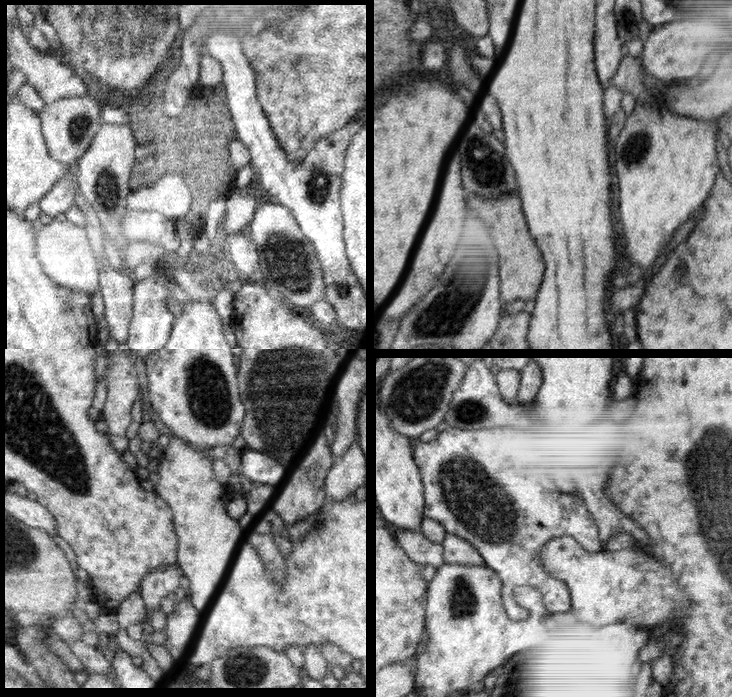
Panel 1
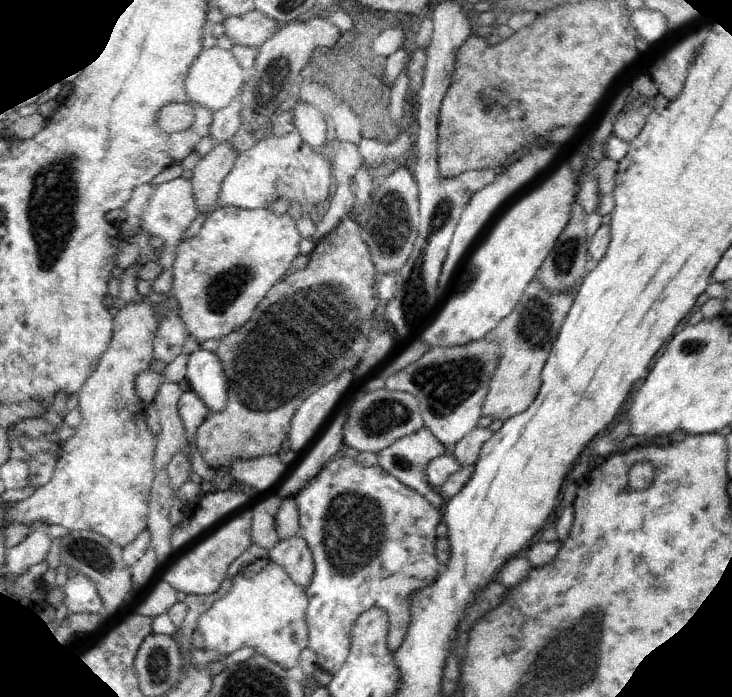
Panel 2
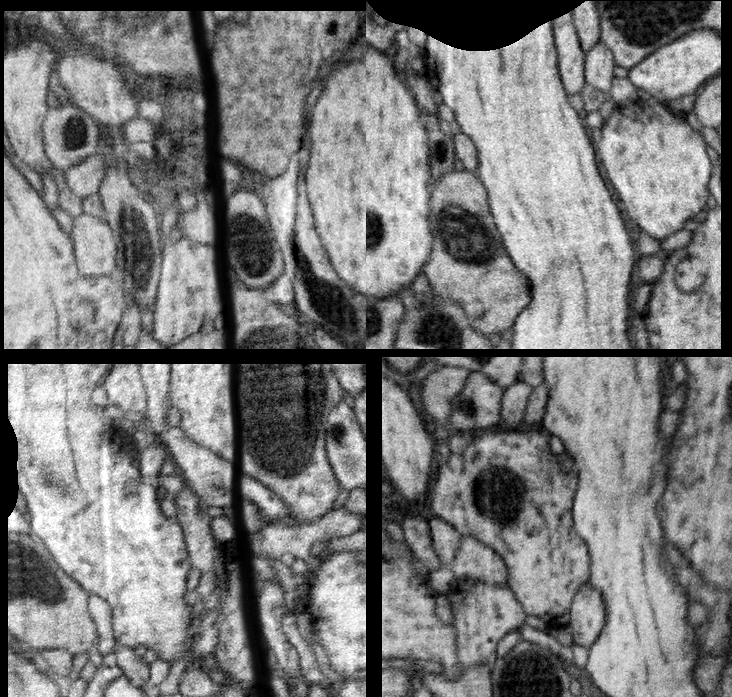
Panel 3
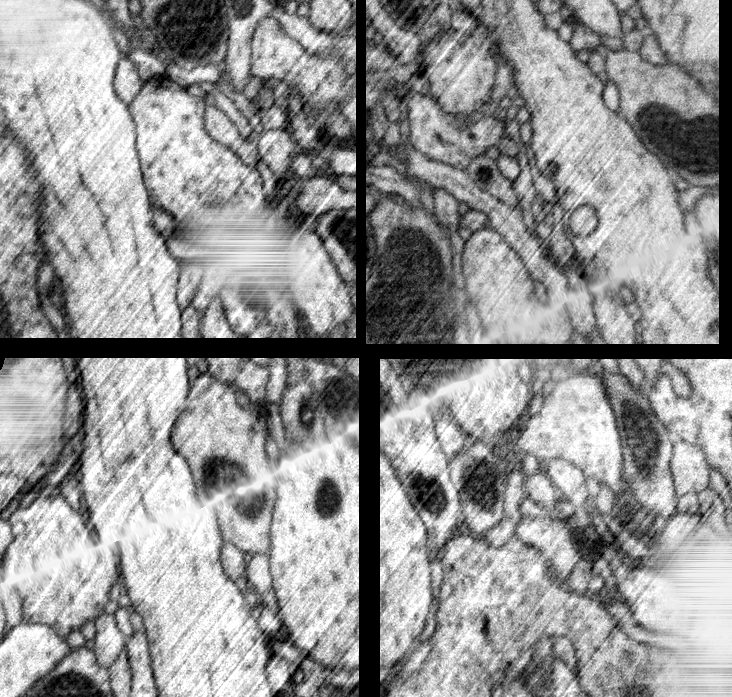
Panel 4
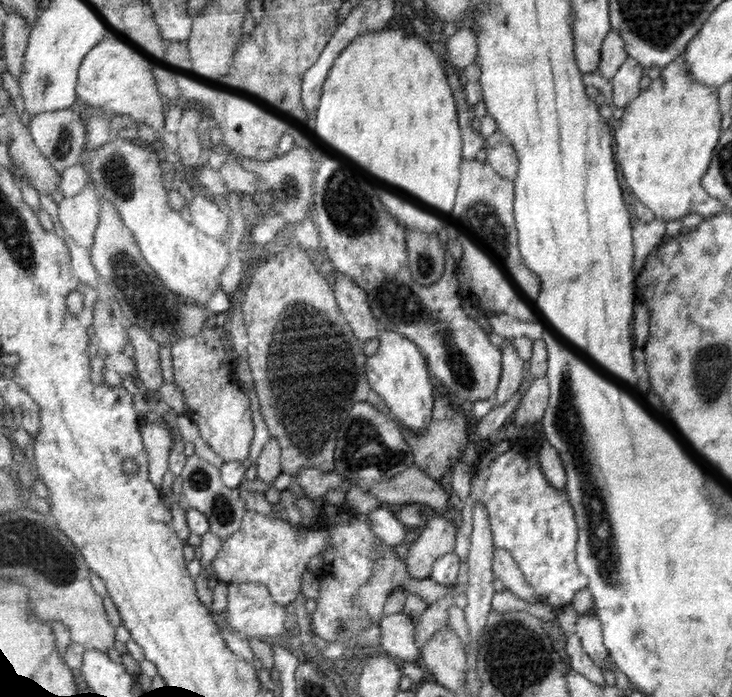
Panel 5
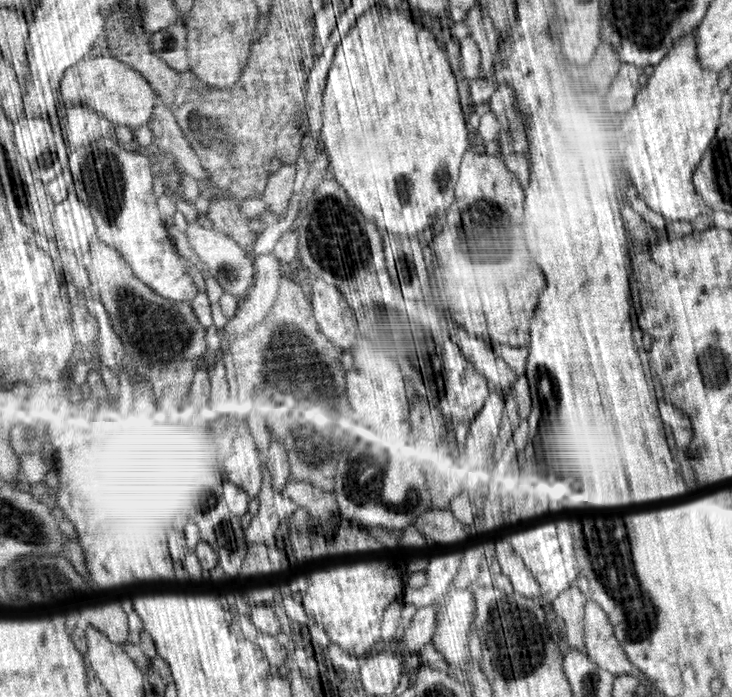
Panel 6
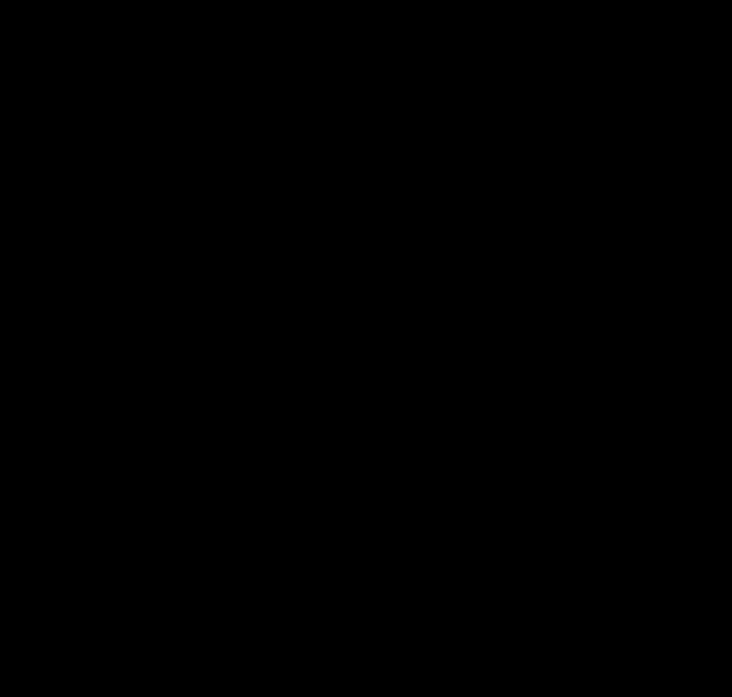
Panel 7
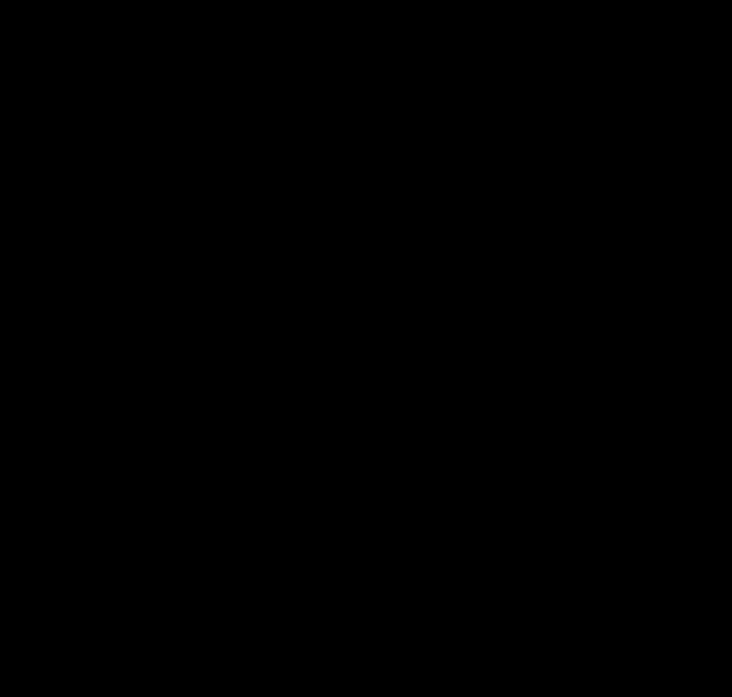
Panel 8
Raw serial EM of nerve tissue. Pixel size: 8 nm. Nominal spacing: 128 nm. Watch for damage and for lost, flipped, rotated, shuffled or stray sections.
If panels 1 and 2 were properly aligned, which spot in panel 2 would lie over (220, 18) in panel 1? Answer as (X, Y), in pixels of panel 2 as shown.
(463, 13)

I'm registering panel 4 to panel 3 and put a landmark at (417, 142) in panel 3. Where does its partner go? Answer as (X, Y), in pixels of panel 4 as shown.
(284, 573)

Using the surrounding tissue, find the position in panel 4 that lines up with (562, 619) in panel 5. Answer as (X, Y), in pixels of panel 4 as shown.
(152, 66)

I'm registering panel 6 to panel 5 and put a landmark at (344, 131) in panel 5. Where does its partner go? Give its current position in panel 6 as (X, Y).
(348, 121)

